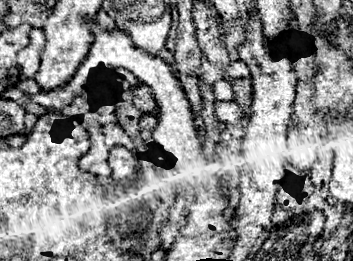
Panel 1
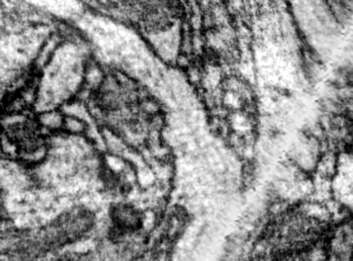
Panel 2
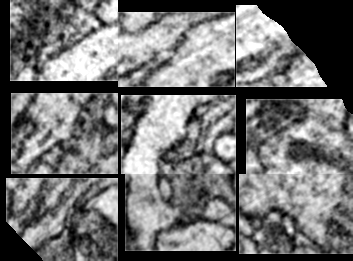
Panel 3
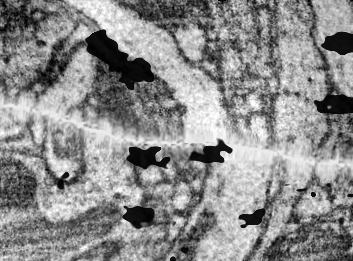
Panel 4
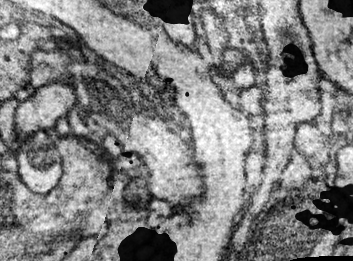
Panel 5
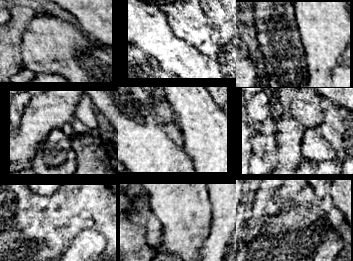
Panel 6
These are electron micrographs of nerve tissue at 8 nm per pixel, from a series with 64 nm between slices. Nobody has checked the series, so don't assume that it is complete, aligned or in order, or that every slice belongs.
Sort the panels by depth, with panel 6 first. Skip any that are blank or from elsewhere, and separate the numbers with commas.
6, 5, 4, 2, 3, 1

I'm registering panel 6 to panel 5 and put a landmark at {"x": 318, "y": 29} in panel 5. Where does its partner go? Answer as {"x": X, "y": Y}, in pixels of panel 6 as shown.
{"x": 313, "y": 40}

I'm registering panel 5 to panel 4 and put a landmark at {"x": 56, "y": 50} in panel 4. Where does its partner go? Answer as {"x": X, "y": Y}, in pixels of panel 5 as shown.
{"x": 37, "y": 61}

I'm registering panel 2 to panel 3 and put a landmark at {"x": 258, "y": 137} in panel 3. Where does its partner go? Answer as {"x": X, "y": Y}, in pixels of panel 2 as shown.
{"x": 117, "y": 199}

